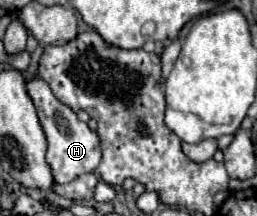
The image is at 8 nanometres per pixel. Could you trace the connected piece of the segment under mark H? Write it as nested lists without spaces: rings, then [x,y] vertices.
[[[34,78],[26,84],[28,88],[28,94],[36,106],[36,112],[38,112],[38,120],[40,120],[40,126],[46,134],[46,140],[48,140],[48,150],[46,150],[46,162],[50,164],[52,172],[54,172],[54,180],[58,184],[66,184],[66,182],[72,182],[76,176],[80,174],[86,174],[86,172],[94,172],[96,166],[100,164],[100,138],[94,130],[90,130],[90,126],[86,122],[80,122],[76,118],[76,114],[72,112],[72,108],[68,108],[66,104],[58,102],[50,90],[50,86],[40,80],[40,78]]]

